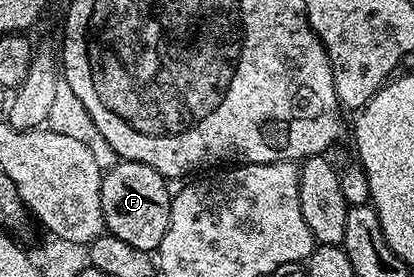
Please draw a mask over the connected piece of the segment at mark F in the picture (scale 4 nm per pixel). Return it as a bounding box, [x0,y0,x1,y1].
[101,159,173,253]

